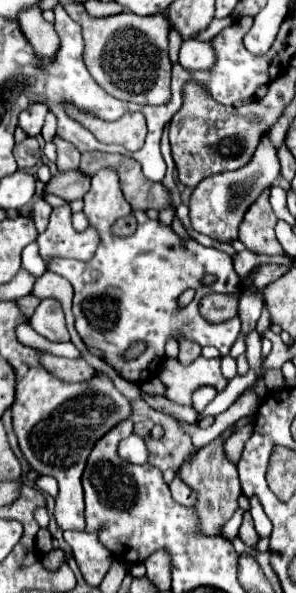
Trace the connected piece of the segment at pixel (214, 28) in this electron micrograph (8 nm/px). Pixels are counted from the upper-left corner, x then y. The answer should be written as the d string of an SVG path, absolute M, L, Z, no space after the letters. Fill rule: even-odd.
M227 16L227 18L223 18L223 20L213 20L211 24L209 24L209 28L207 28L207 32L203 32L201 36L199 36L199 40L207 40L207 38L213 38L213 36L217 36L223 28L227 28L227 26L231 26L235 22L235 18L233 16Z

